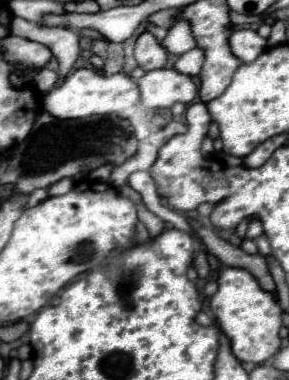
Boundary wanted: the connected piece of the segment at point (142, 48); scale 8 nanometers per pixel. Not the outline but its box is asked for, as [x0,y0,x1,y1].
[134,31,168,71]

